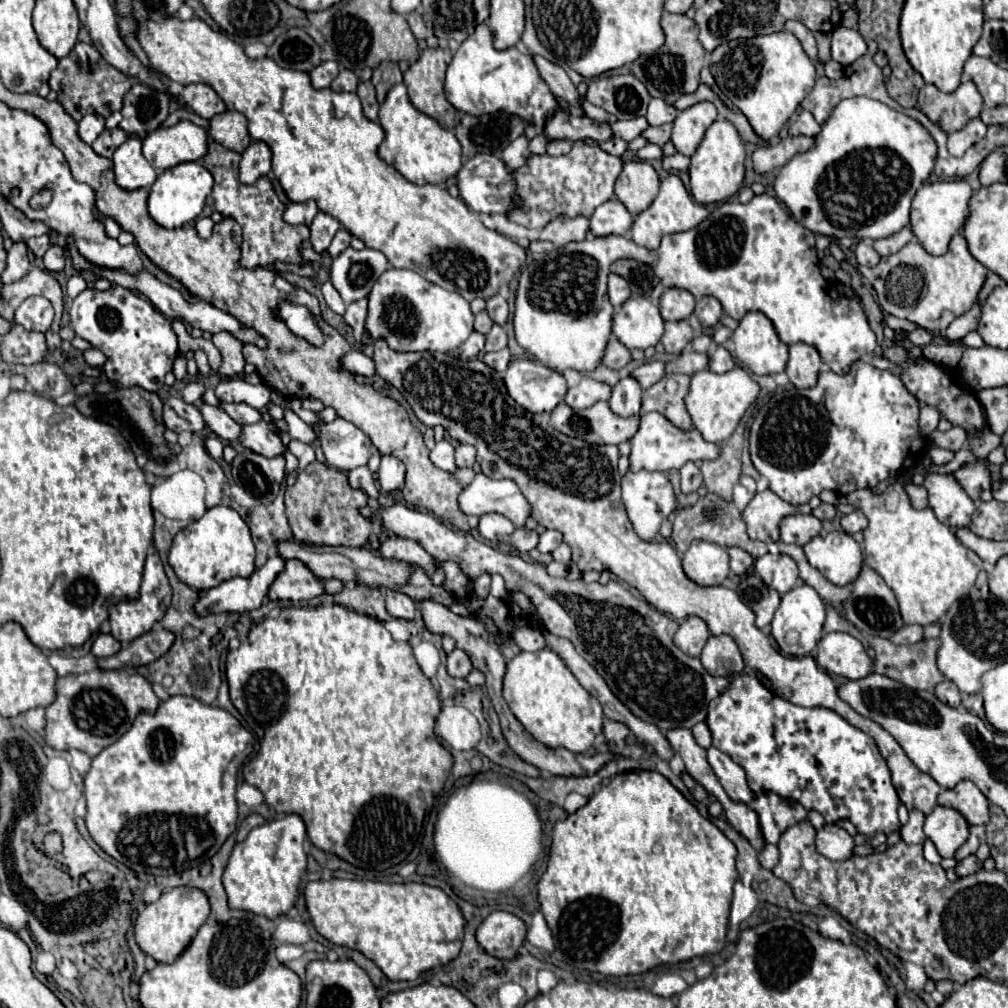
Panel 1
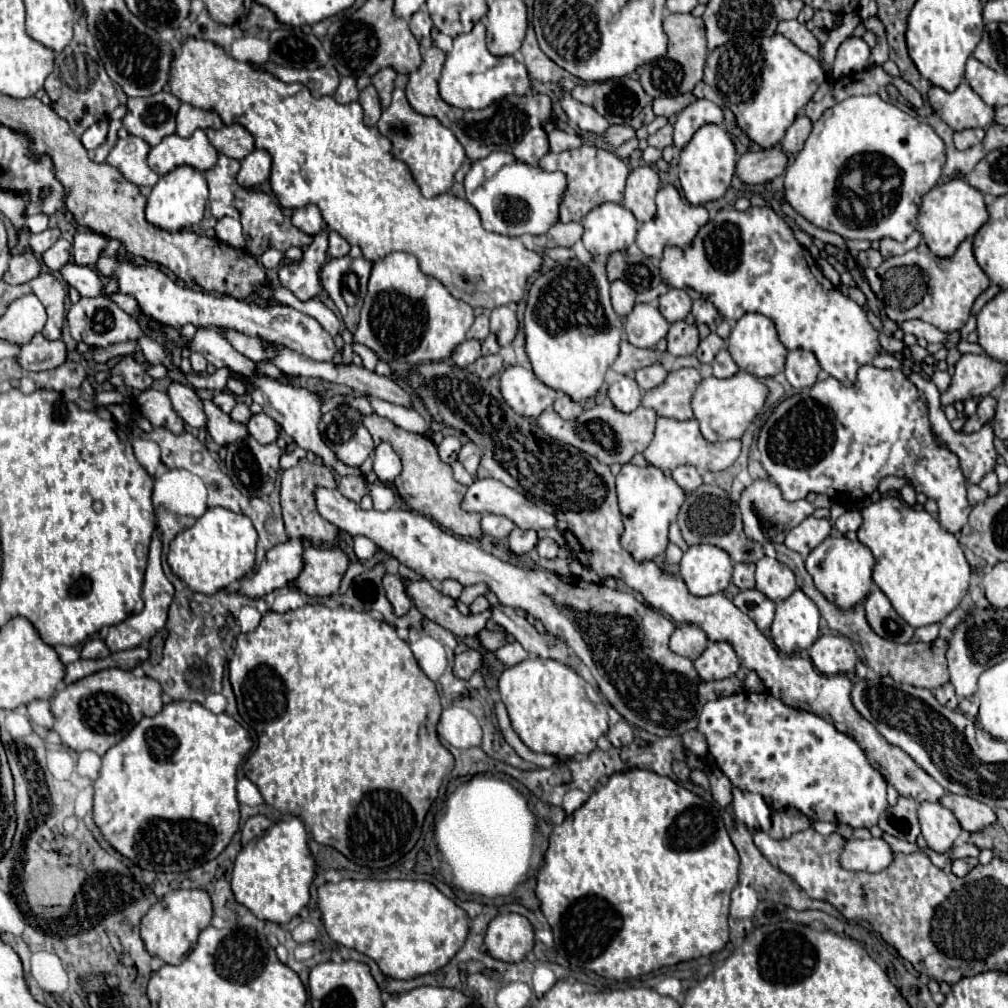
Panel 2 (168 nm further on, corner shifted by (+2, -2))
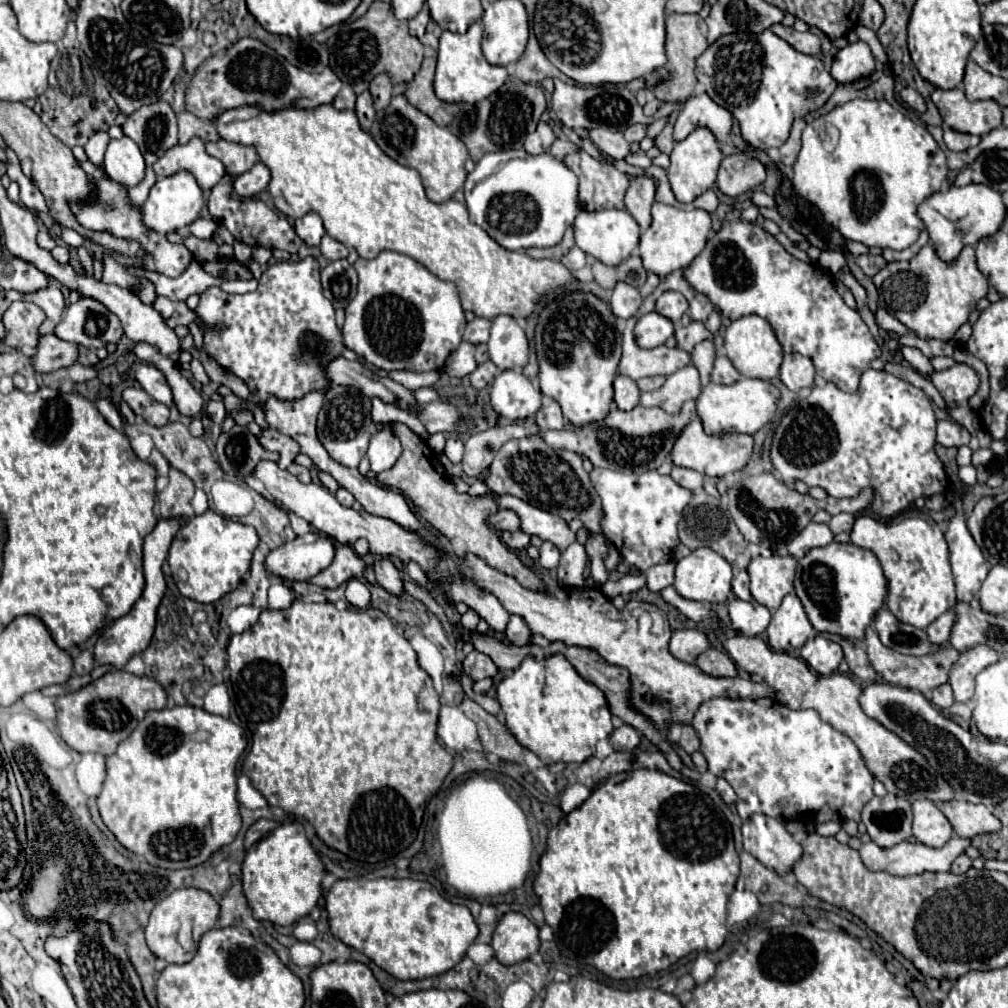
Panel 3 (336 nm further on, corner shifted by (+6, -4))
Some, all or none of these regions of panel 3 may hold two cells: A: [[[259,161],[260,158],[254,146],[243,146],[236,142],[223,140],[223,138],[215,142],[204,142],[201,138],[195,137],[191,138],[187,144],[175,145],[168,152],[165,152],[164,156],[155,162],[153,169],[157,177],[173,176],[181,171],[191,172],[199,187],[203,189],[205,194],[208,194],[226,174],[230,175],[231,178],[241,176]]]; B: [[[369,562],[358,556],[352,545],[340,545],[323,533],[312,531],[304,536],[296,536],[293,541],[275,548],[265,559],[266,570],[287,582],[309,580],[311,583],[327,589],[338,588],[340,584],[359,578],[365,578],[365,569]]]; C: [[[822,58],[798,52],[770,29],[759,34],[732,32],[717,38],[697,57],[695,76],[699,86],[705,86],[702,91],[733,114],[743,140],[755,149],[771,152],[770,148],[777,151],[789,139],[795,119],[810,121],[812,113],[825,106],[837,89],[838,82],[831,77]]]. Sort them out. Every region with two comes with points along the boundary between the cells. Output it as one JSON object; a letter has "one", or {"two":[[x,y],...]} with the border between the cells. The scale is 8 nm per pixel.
{"A":{"two":[[205,142],[205,149],[222,163],[227,173]]},"B":{"two":[[337,544],[334,556],[328,566],[321,569],[309,580]]},"C":"one"}

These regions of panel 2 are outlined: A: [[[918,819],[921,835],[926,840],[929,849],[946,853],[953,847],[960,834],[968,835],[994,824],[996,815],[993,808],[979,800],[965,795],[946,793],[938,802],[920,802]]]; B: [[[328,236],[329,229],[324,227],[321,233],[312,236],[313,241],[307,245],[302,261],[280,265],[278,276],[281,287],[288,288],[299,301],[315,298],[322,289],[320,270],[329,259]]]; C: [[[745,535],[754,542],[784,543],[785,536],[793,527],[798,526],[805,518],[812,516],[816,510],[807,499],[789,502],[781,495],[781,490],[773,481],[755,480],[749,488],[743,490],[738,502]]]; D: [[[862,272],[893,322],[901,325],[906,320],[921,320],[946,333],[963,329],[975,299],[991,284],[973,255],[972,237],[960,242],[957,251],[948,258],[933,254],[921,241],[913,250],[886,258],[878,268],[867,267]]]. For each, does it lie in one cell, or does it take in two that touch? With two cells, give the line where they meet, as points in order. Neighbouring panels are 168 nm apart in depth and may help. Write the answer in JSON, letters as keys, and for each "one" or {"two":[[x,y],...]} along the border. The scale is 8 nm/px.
{"A":{"two":[[938,802],[954,815],[964,832]]},"B":"one","C":"one","D":"one"}

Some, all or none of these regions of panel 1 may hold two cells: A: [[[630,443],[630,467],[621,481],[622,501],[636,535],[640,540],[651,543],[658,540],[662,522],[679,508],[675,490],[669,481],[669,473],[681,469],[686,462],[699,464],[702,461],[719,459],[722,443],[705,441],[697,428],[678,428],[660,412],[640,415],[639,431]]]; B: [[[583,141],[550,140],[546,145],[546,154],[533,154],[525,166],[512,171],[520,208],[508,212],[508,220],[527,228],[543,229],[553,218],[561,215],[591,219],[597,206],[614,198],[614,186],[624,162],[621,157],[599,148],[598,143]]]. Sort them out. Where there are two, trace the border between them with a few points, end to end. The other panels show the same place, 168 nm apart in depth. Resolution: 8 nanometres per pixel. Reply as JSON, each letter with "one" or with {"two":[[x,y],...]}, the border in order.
{"A":{"two":[[630,467],[635,471],[638,469],[660,470],[668,474]]},"B":{"two":[[573,143],[566,153],[558,155],[546,154]]}}

